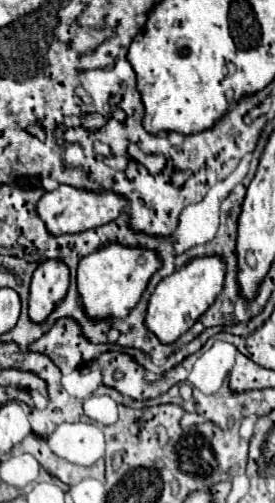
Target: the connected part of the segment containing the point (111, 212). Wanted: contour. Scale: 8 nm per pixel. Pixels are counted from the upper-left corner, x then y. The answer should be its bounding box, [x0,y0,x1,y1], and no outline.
[37,185,127,235]

